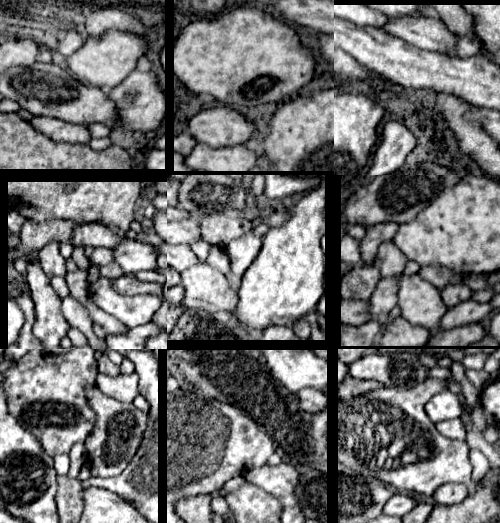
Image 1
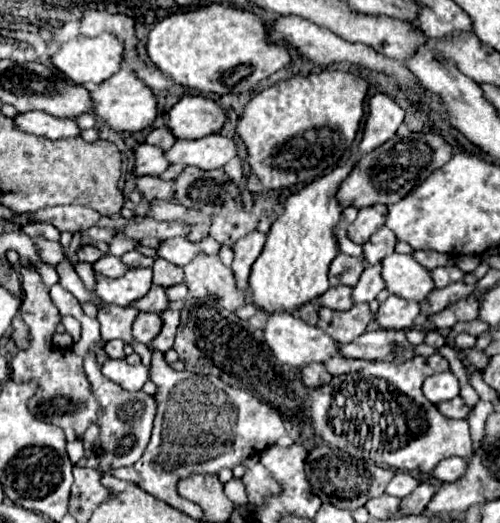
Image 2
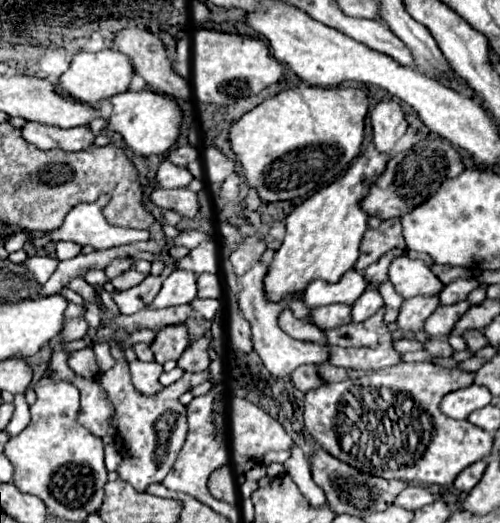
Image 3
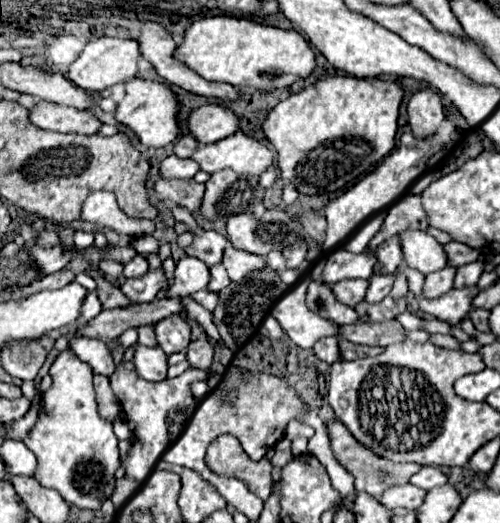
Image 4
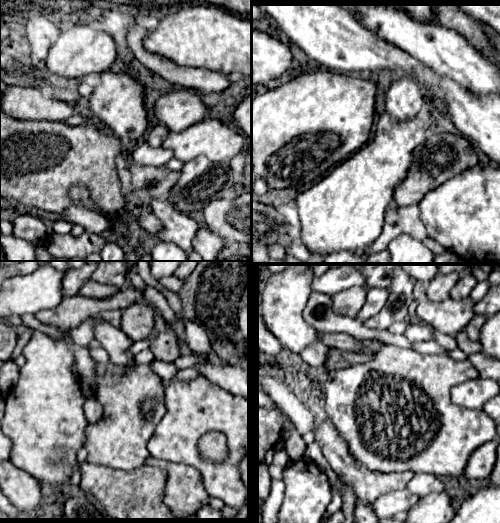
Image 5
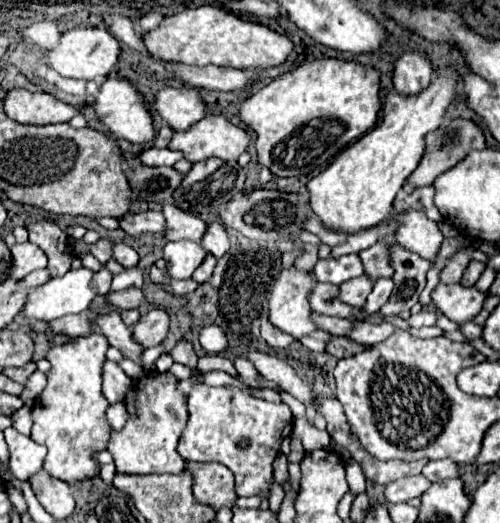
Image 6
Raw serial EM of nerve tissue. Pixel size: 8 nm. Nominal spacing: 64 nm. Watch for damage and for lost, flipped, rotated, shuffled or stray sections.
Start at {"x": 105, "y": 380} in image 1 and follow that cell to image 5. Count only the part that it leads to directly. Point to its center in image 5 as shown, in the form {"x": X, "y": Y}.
{"x": 115, "y": 341}

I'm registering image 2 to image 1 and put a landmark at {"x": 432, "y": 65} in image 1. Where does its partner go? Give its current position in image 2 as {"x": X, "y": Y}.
{"x": 419, "y": 37}

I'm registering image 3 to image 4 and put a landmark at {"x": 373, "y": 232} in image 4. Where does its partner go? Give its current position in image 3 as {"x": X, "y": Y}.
{"x": 355, "y": 258}

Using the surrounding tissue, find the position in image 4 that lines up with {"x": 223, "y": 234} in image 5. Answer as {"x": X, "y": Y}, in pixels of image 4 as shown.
{"x": 248, "y": 249}

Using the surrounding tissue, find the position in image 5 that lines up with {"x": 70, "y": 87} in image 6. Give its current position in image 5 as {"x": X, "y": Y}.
{"x": 60, "y": 84}

